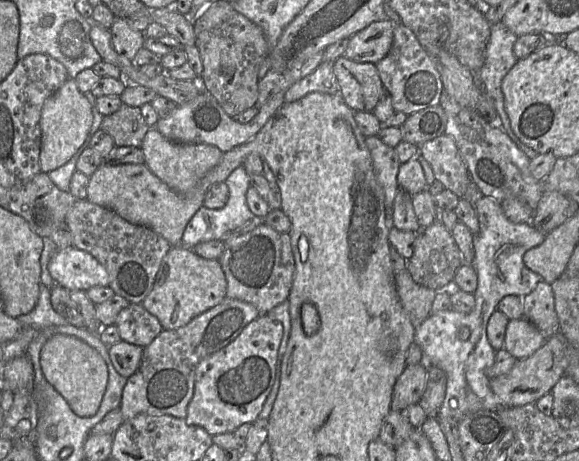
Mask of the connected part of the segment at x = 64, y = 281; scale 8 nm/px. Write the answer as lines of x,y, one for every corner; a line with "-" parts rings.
75,246
57,249
48,264
55,284
69,290
87,291
94,286
109,286
107,270
90,253

